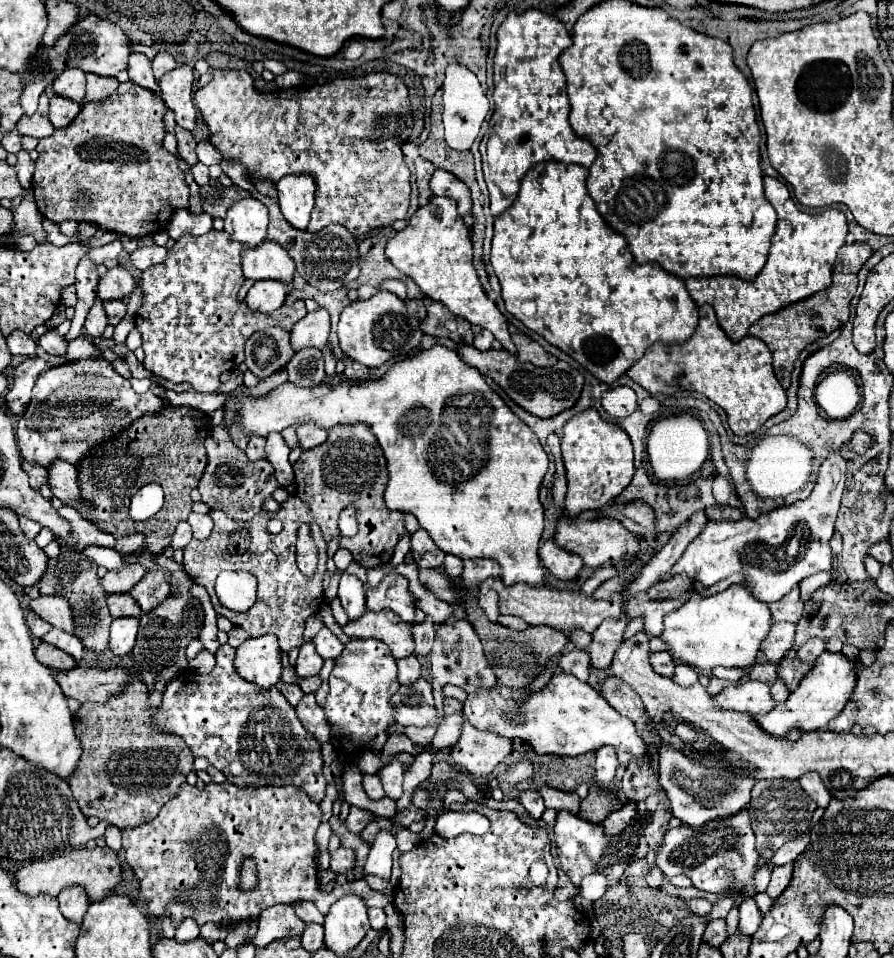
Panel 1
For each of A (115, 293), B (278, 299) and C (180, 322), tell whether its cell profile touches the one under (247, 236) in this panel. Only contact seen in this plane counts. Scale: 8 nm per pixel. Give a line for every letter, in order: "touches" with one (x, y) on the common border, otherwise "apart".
A: apart
B: apart
C: touches (233, 239)

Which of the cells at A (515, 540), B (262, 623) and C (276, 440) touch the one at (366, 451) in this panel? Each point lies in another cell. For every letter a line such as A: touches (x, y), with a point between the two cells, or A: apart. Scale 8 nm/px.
A: touches (383, 455)
B: touches (311, 517)
C: touches (293, 473)

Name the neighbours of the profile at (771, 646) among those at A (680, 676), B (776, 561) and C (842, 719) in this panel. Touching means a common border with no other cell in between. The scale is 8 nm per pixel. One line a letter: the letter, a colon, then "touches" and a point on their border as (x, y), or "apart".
A: apart
B: apart
C: apart

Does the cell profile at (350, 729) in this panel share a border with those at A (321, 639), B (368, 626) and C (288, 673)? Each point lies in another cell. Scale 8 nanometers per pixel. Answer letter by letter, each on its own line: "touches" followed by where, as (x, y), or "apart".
A: touches (341, 652)
B: touches (381, 641)
C: apart

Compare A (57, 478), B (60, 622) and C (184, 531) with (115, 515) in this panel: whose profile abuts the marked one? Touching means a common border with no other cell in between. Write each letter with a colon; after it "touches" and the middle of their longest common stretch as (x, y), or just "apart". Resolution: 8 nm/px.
A: touches (81, 494)
B: apart
C: touches (174, 530)

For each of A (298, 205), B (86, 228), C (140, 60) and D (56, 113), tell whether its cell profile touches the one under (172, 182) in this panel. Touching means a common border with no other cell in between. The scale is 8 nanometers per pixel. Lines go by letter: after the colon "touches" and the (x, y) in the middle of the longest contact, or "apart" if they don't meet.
A: apart
B: touches (89, 223)
C: touches (142, 87)
D: touches (73, 119)

